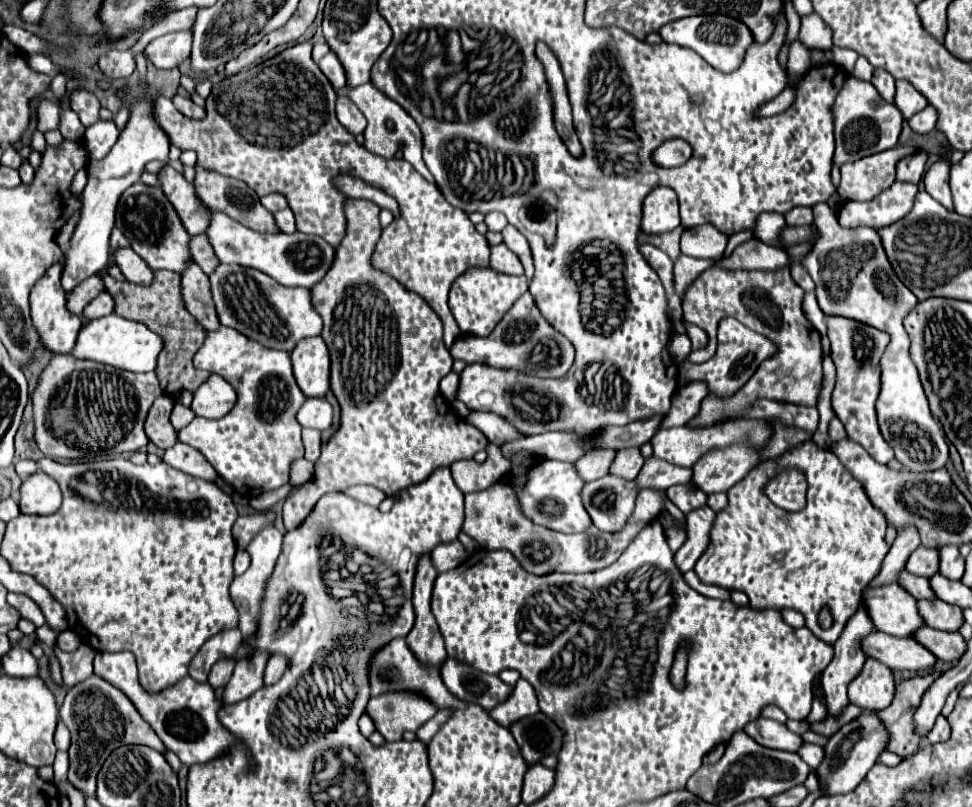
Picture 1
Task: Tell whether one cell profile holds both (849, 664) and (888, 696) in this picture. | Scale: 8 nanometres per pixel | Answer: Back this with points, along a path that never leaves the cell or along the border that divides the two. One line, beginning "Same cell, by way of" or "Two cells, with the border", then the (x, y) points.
Two cells, with the border (851, 703), (847, 695), (848, 684), (850, 684), (850, 682), (857, 676), (857, 673), (860, 673), (860, 670), (864, 665), (866, 656)

